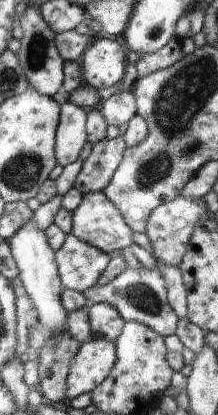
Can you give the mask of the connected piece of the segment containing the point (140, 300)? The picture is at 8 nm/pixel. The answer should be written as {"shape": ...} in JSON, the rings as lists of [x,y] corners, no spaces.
{"shape":[[[158,265],[154,266],[154,268],[139,266],[139,269],[133,268],[133,270],[126,266],[119,276],[115,276],[105,286],[95,285],[82,293],[90,304],[100,302],[111,304],[115,310],[120,311],[121,318],[124,318],[125,321],[145,324],[145,326],[149,326],[149,328],[157,331],[157,334],[170,337],[175,335],[179,319],[176,311],[172,309],[172,306],[169,306],[167,280],[164,278],[161,270],[159,270]]]}

